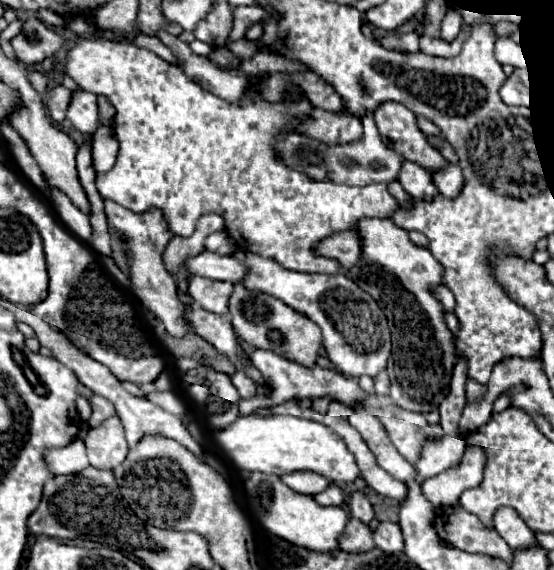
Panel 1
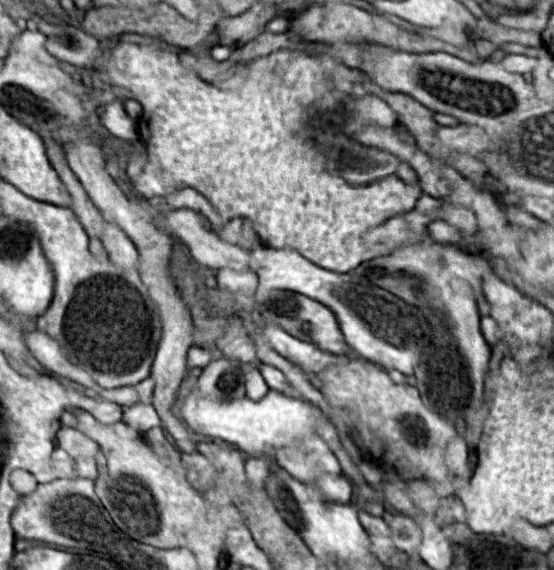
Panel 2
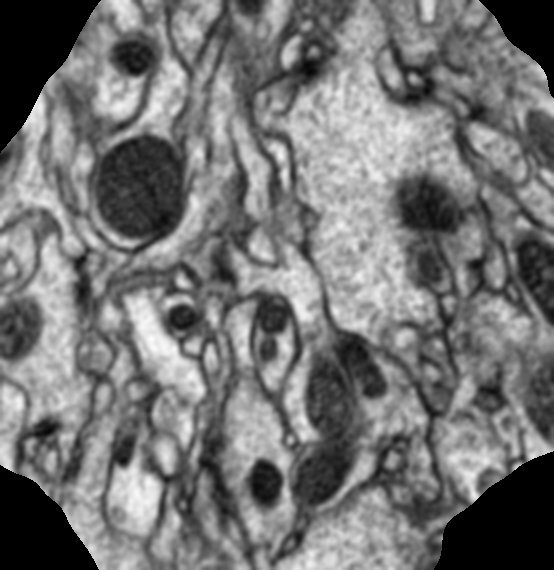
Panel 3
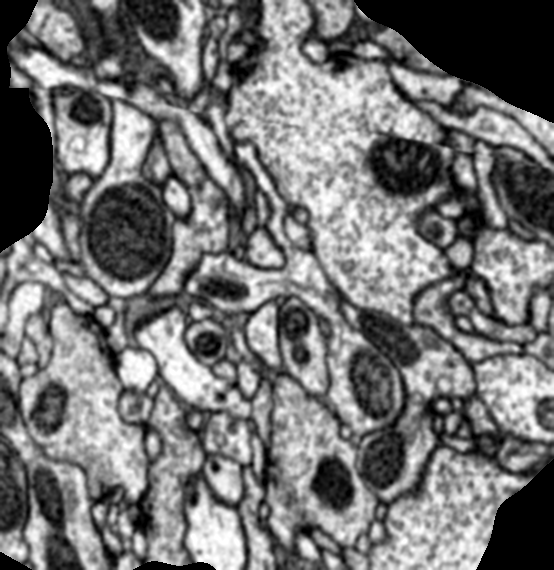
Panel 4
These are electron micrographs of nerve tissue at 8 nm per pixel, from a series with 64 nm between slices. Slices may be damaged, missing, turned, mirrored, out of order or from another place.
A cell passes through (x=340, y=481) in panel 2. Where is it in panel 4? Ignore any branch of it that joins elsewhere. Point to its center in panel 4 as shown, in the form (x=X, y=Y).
(x=223, y=475)

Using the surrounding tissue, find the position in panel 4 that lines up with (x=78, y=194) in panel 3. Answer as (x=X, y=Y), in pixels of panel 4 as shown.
(x=70, y=258)

